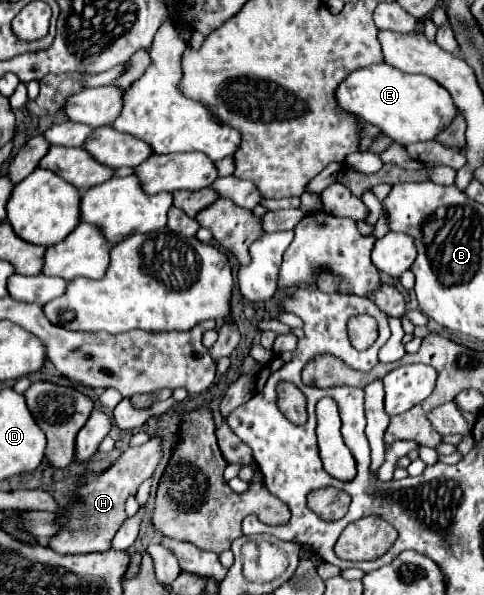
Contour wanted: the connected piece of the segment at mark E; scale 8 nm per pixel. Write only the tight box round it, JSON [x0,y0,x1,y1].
[336,62,456,145]

